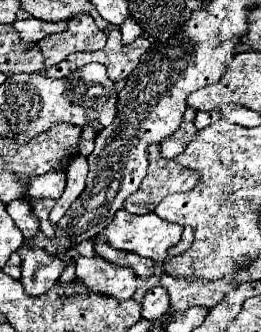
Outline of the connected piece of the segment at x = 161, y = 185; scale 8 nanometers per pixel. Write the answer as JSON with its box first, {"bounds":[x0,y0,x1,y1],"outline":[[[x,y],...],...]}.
{"bounds":[125,147,199,215],"outline":[[[151,147],[147,177],[143,179],[141,189],[127,199],[125,209],[135,215],[153,213],[163,197],[193,189],[197,181],[199,175],[195,175],[195,171],[185,169],[183,165],[175,163],[175,159],[173,161],[163,159],[159,155],[159,147]]]}

